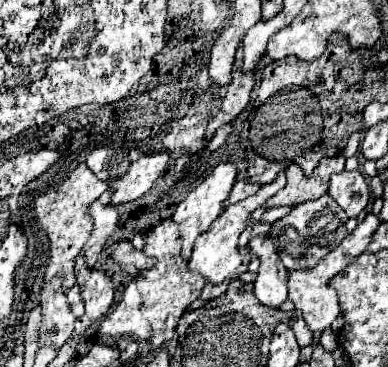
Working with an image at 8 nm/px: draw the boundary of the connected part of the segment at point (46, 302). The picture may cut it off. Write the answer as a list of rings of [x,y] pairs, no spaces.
[[[57,275],[51,281],[45,283],[41,293],[41,307],[43,307],[43,319],[41,319],[41,339],[39,345],[57,345],[61,347],[69,335],[73,333],[75,315],[71,313],[71,305],[67,301],[67,293],[63,291],[63,277]]]

